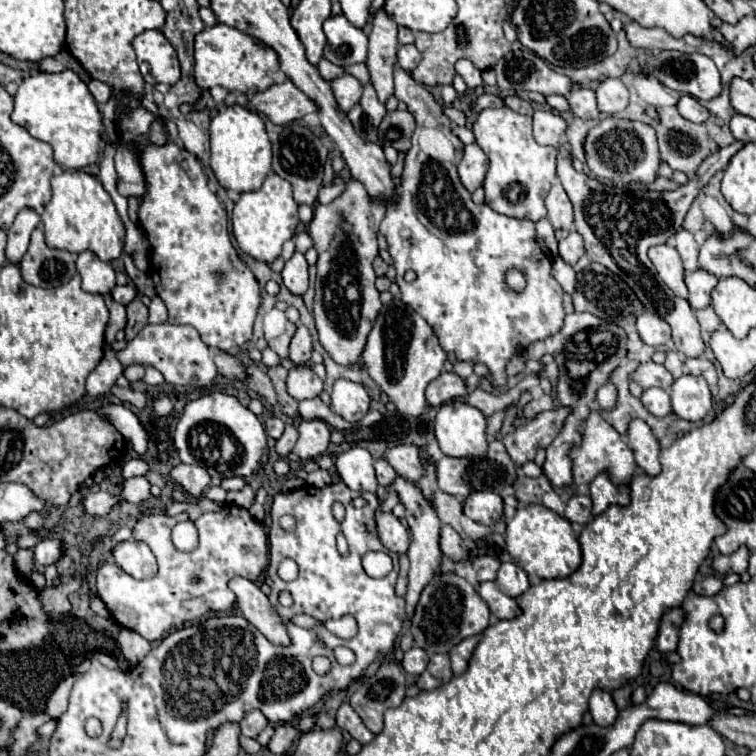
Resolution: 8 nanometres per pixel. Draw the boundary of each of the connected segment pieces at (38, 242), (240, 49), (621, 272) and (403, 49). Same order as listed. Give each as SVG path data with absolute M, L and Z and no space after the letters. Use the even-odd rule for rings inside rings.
M36 228L32 232L28 252L20 262L20 270L28 284L56 288L70 282L70 278L76 274L76 262L68 250L48 248L44 242L44 232Z
M218 22L212 28L204 28L202 32L196 34L194 60L196 60L194 78L200 88L222 86L230 92L238 90L248 96L268 90L274 84L274 74L280 70L278 54L270 46L222 22Z
M736 142L728 148L720 148L710 158L706 158L694 180L688 184L672 190L672 192L650 192L642 186L610 186L602 184L584 172L576 172L572 166L572 158L566 150L558 154L558 178L574 206L574 226L578 234L582 234L586 252L592 256L594 262L606 266L614 274L618 274L638 296L646 310L656 312L672 326L672 340L676 350L688 358L698 358L704 354L704 340L700 336L700 326L690 308L688 300L676 298L674 292L658 278L654 264L648 258L648 250L652 246L666 244L666 240L682 228L682 222L696 198L696 194L706 186L706 182L714 176L714 172L724 170L730 162L732 154L742 148L742 142ZM668 304L668 312L666 312Z
M414 44L400 46L400 50L398 50L398 64L400 64L400 68L404 68L406 72L412 72L418 66L420 60L422 60L422 54L418 52L418 48Z

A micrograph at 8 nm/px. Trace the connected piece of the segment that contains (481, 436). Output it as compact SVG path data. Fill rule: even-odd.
M448 402L436 414L436 438L440 450L454 458L476 458L486 454L486 418L466 402Z

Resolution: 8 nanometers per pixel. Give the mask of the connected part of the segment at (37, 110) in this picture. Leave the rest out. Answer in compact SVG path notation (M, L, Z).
M76 72L32 74L22 80L14 96L12 120L24 126L34 138L48 142L54 148L54 160L70 170L80 170L98 160L102 148L102 114L88 86Z

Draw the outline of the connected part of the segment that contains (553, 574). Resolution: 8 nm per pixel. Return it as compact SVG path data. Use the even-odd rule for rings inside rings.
M530 504L516 510L516 516L506 526L506 550L520 562L520 566L538 578L566 578L582 562L578 536L570 522L542 504Z

